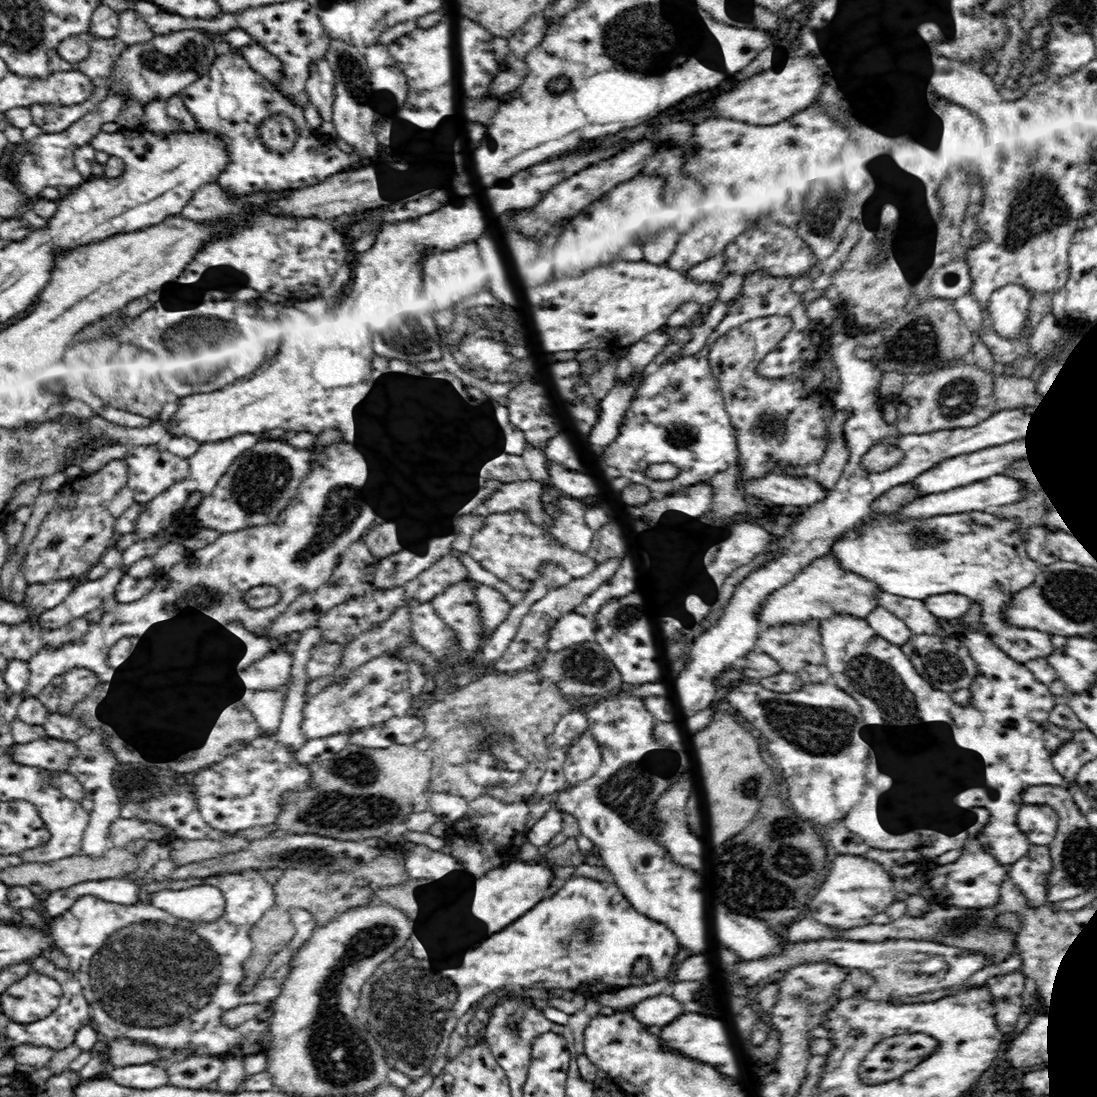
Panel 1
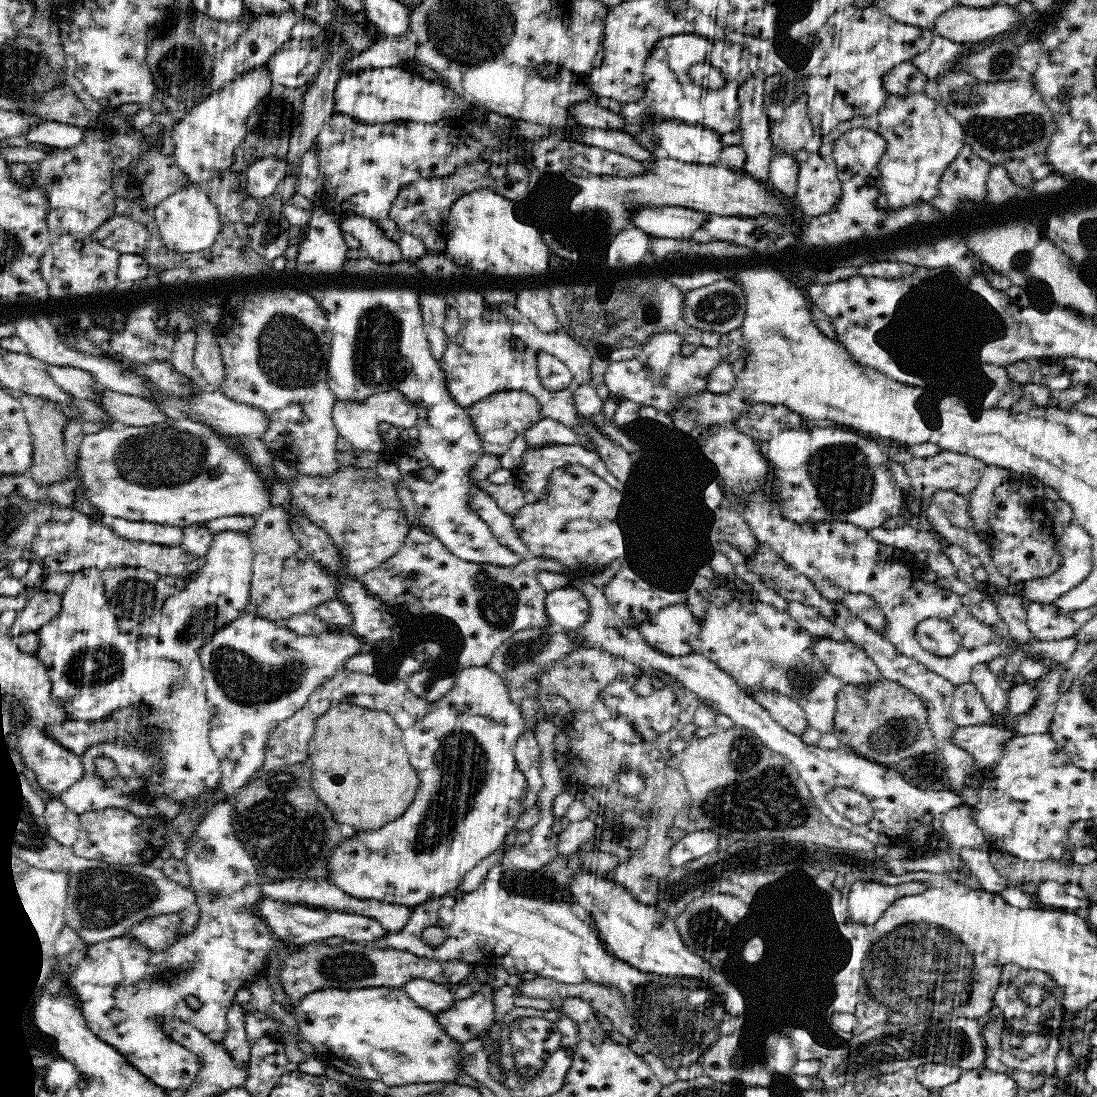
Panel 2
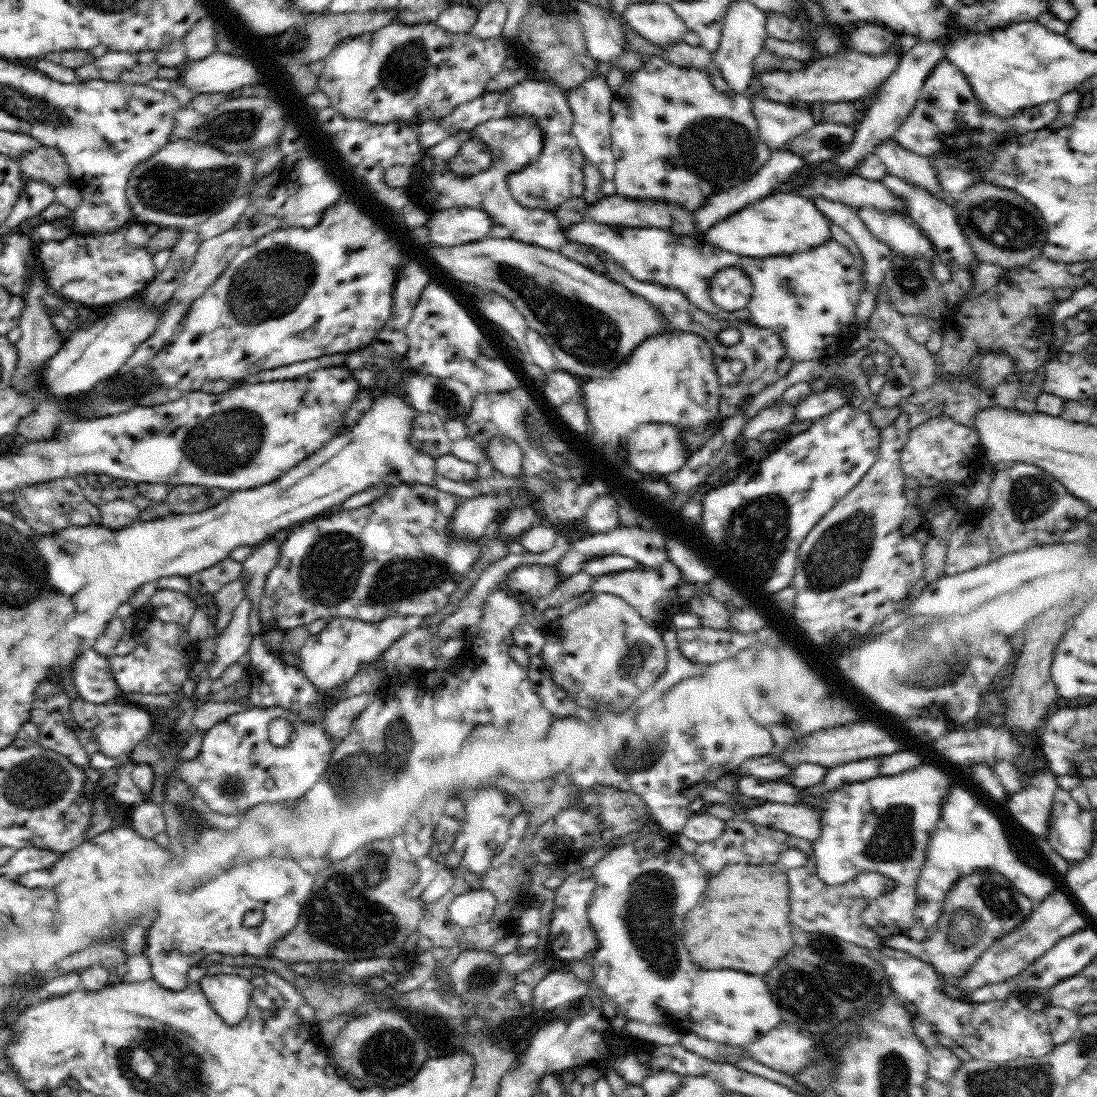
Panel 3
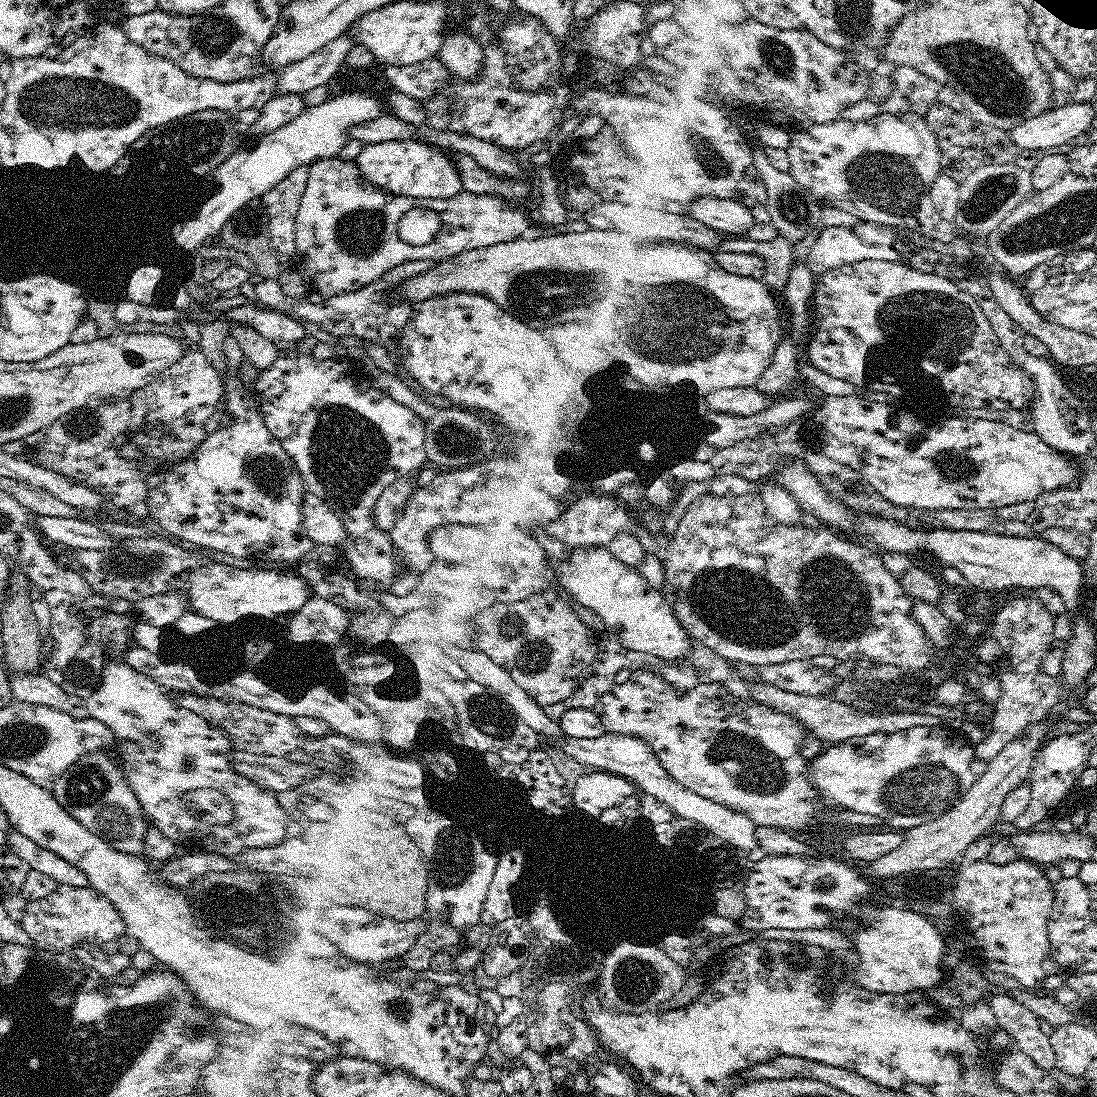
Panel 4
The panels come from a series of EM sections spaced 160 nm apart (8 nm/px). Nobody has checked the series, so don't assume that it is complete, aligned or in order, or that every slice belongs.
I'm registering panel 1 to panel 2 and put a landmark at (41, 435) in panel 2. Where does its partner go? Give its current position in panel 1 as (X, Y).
(1028, 518)

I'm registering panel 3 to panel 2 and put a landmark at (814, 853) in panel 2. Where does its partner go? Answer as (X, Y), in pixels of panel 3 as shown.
(284, 964)

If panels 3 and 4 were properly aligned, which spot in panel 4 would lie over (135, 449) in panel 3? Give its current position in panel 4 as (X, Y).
(1040, 468)

